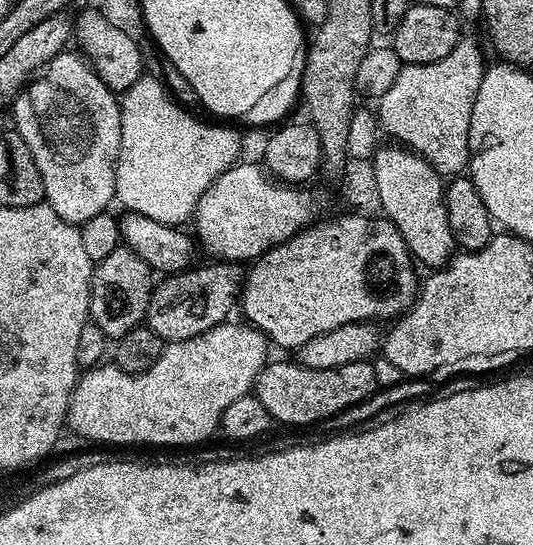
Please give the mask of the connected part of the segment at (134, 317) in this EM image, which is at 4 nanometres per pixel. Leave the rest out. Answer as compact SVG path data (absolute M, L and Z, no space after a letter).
M119 244L116 252L104 256L104 260L100 260L94 267L94 275L90 281L89 321L94 322L96 328L106 334L107 339L122 338L137 326L143 325L155 285L155 271L148 264L144 264L144 260L136 256L136 252Z

